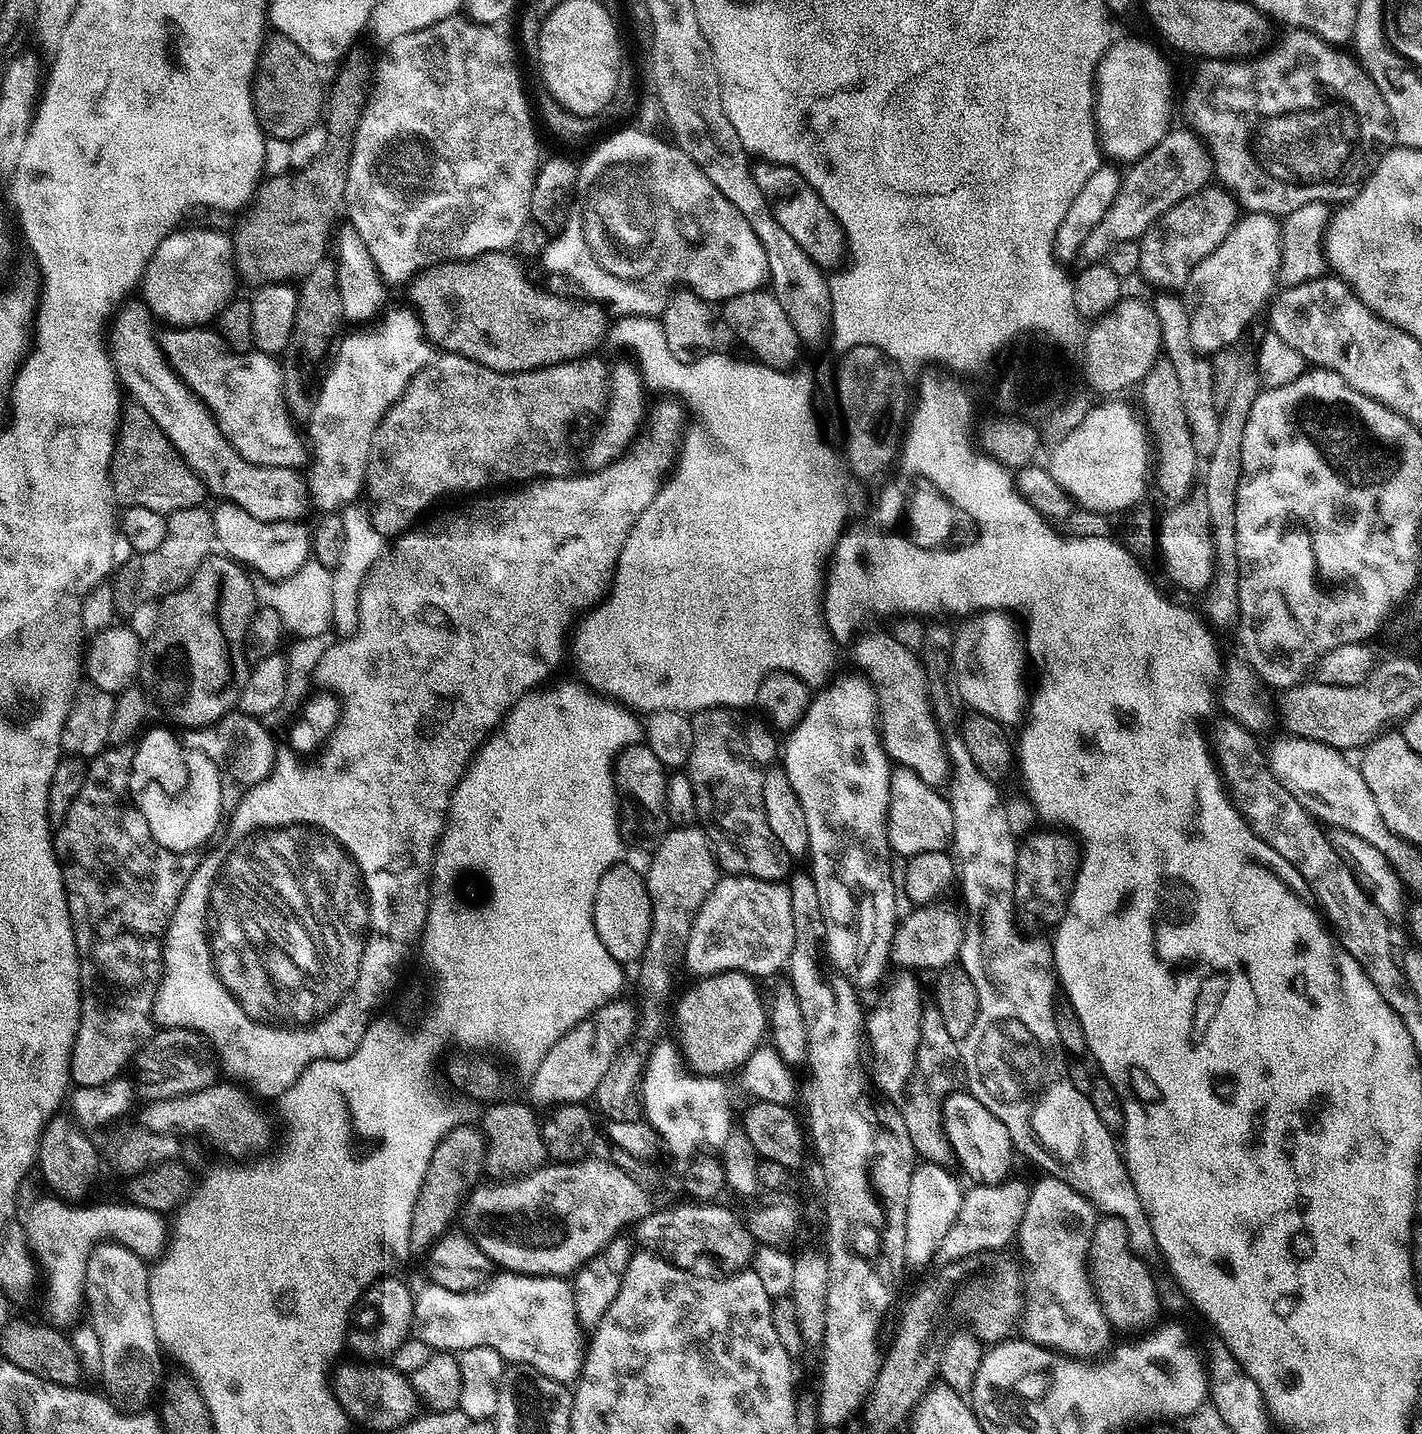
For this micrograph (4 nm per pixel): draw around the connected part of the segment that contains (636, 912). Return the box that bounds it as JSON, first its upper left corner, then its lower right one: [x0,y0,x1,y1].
[594,862,652,966]

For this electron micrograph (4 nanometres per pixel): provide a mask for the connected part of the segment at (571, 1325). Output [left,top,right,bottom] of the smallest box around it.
[414,1271,586,1385]

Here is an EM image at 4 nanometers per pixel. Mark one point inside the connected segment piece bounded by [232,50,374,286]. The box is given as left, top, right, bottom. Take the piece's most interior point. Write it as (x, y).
(284, 232)

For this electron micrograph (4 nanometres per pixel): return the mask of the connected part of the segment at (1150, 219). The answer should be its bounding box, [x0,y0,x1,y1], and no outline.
[1079,127,1214,264]

